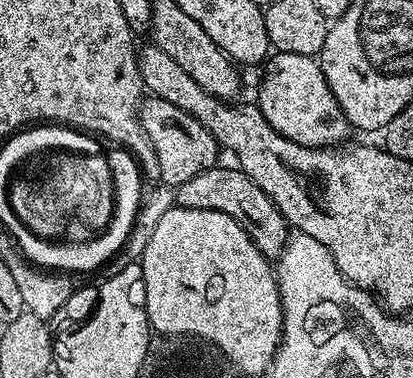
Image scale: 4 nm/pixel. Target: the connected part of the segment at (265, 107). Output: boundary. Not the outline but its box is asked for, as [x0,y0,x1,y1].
[255,52,351,148]

